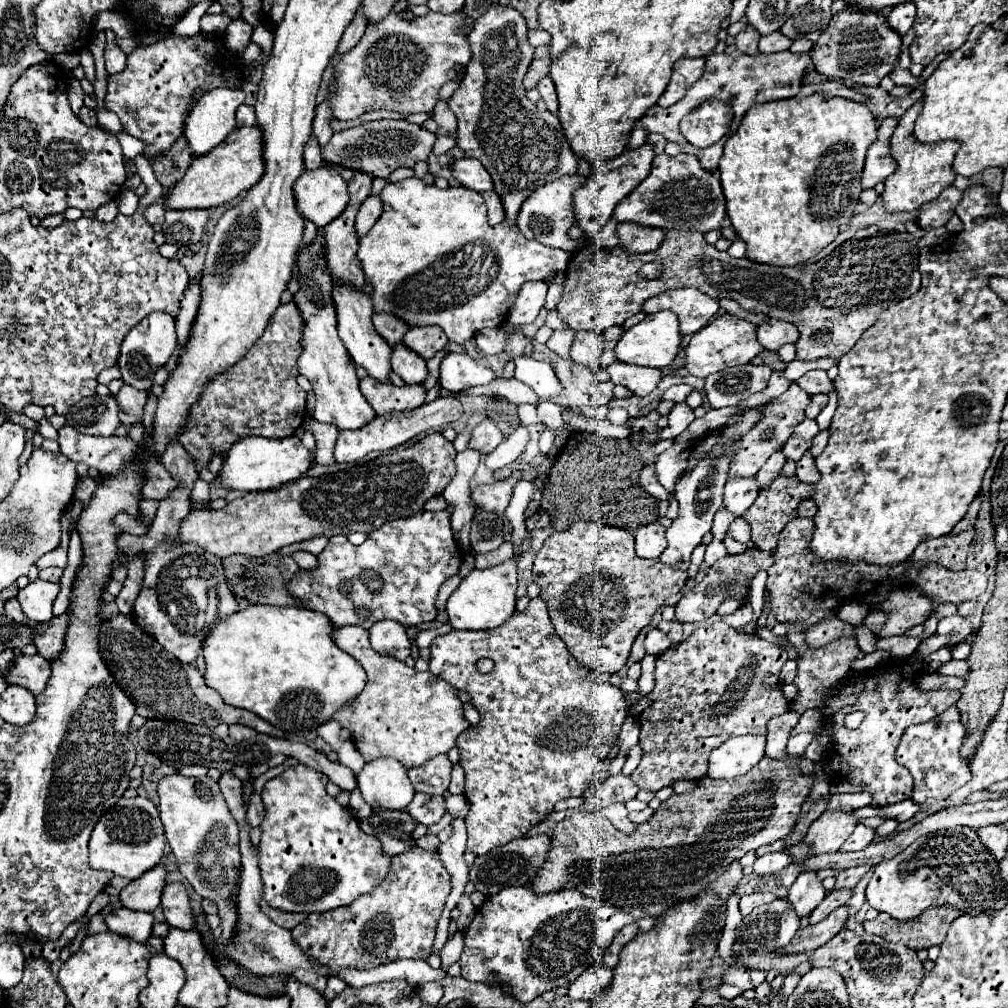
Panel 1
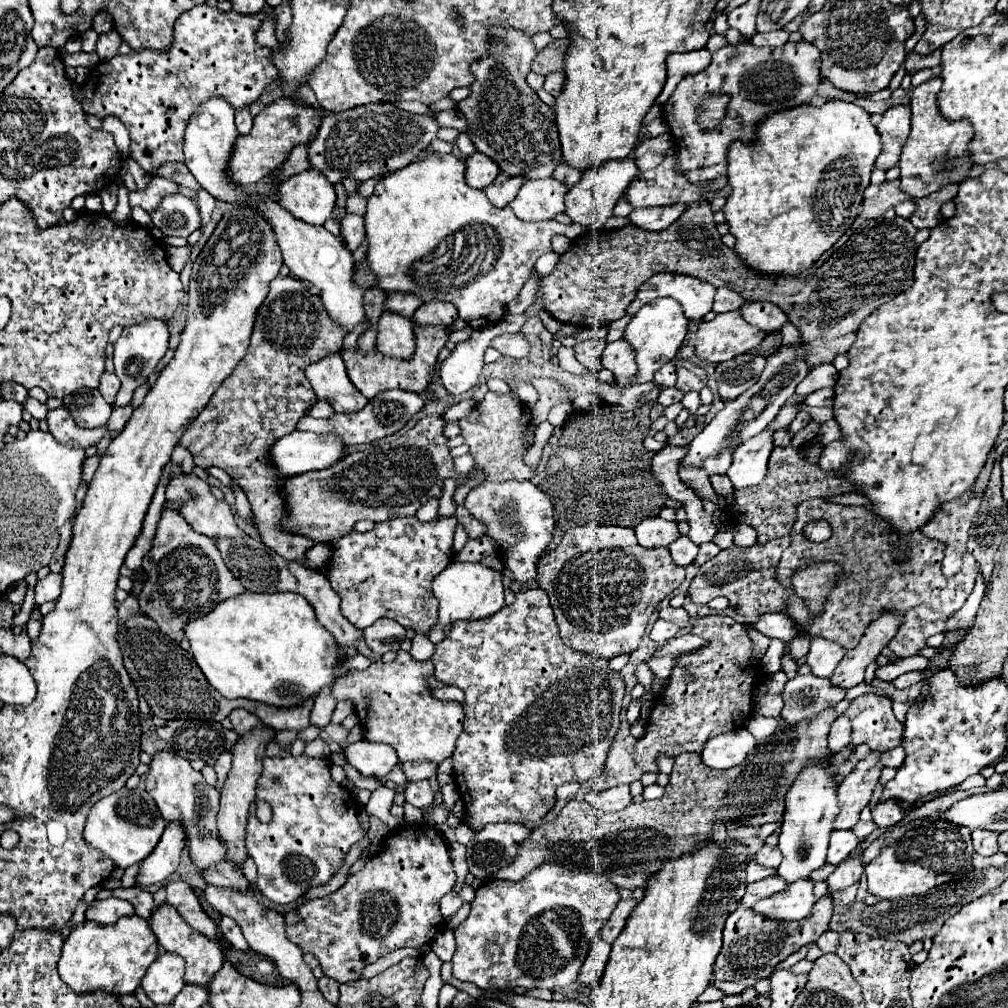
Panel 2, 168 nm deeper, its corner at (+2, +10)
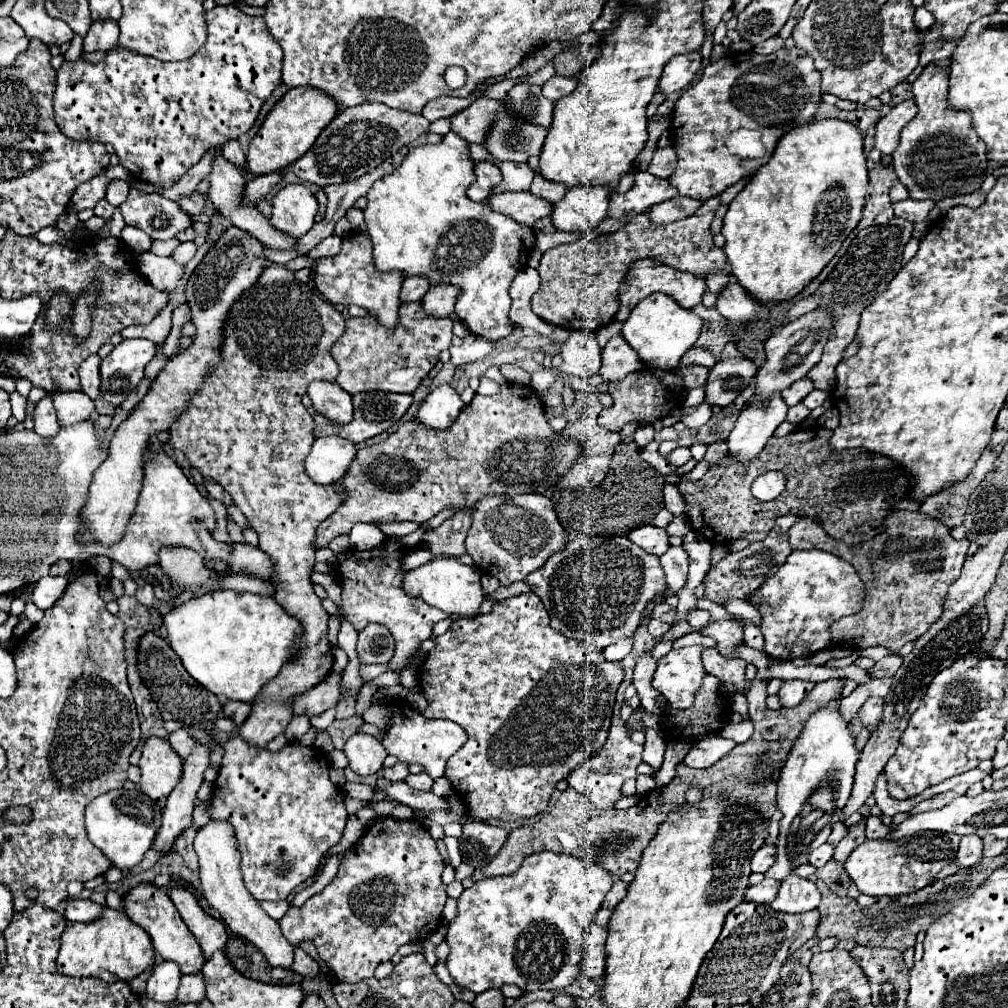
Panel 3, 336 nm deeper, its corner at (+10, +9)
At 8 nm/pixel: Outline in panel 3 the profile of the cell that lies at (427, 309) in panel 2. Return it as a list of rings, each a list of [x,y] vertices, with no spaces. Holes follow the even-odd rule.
[[[434,284],[426,292],[426,296],[422,298],[424,310],[428,314],[432,314],[432,316],[438,316],[438,318],[450,316],[454,312],[454,304],[456,304],[456,300],[458,300],[460,294],[462,294],[462,288],[460,286]]]

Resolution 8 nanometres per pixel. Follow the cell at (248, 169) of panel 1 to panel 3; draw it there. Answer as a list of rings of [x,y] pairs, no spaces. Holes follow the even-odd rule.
[[[310,86],[290,88],[286,96],[266,116],[258,134],[252,138],[248,150],[248,170],[256,176],[284,170],[312,148],[318,134],[332,122],[336,114],[338,114],[338,104],[334,102],[334,98],[326,96],[326,92]]]

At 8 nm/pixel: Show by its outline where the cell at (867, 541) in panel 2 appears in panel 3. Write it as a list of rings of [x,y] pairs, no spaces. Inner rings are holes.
[[[896,510],[886,520],[886,530],[860,544],[844,544],[830,538],[814,518],[798,518],[790,528],[790,544],[794,550],[818,548],[850,562],[866,586],[866,606],[854,616],[840,618],[832,626],[836,646],[870,648],[884,646],[890,650],[902,648],[906,642],[922,636],[930,622],[942,614],[942,598],[954,578],[958,578],[968,540],[954,540],[950,528],[922,512]]]

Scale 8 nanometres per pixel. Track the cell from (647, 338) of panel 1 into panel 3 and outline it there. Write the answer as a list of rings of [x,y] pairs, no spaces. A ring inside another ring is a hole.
[[[656,292],[644,298],[630,314],[630,318],[622,326],[622,334],[626,342],[638,352],[640,360],[648,366],[658,366],[662,370],[672,370],[680,364],[680,358],[686,350],[694,346],[702,330],[702,318],[696,316],[692,310],[682,310],[668,294]]]

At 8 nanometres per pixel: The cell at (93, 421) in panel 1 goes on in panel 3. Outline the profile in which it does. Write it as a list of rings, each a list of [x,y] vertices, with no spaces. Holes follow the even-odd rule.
[[[62,392],[62,394],[52,394],[54,398],[54,408],[58,414],[58,424],[78,424],[90,418],[94,412],[94,402],[86,398],[82,392]]]

